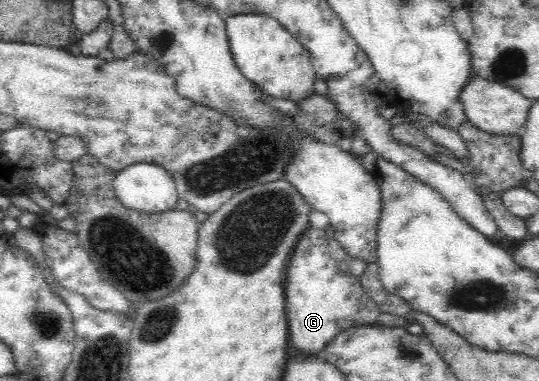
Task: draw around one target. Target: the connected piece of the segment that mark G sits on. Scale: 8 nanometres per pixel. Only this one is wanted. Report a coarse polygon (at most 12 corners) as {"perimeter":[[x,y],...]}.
{"perimeter":[[311,222],[284,272],[289,346],[316,354],[381,313]]}

